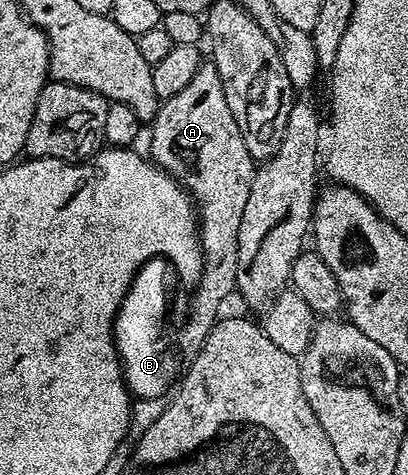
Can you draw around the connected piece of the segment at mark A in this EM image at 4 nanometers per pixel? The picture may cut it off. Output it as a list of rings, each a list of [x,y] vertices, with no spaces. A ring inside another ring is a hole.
[[[213,62],[202,63],[180,94],[161,101],[149,125],[148,136],[149,132],[149,159],[186,189],[196,205],[198,235],[202,238],[202,276],[193,285],[194,297],[178,332],[178,344],[176,340],[181,359],[189,362],[200,354],[204,338],[208,338],[212,326],[218,323],[222,303],[235,295],[240,218],[244,218],[244,206],[252,191],[256,162],[248,154],[248,146],[244,146],[244,134],[240,134],[232,110],[228,110],[228,98]]]

